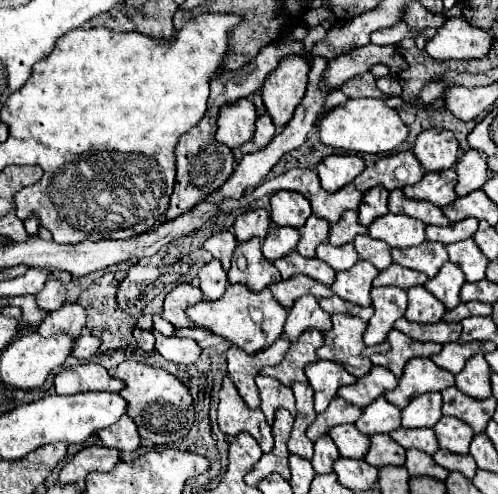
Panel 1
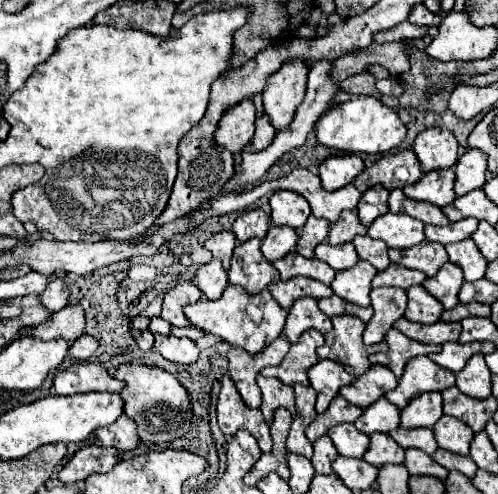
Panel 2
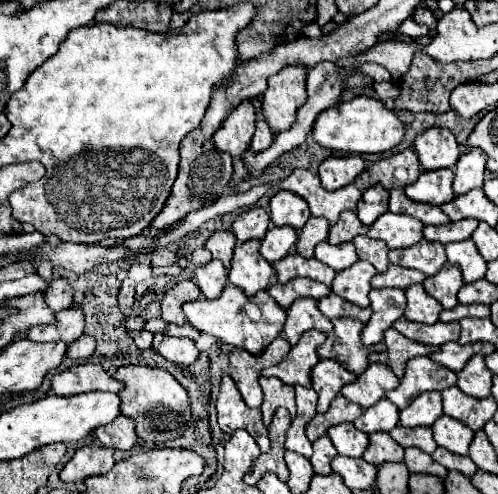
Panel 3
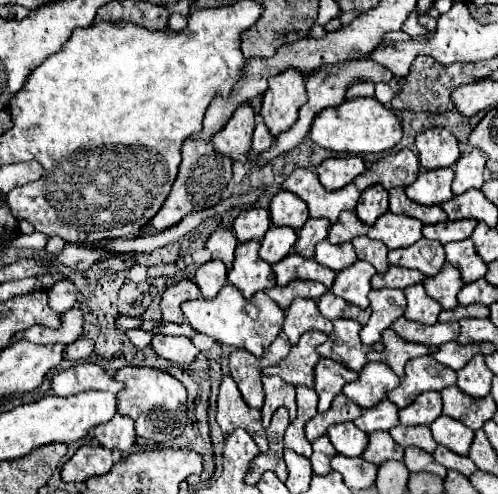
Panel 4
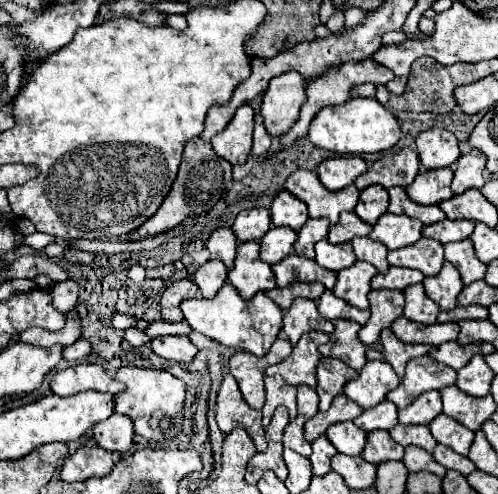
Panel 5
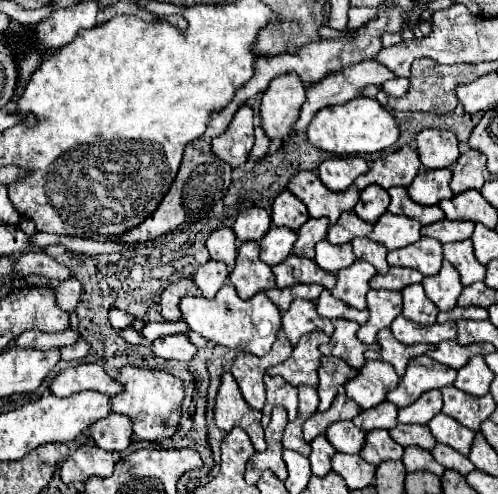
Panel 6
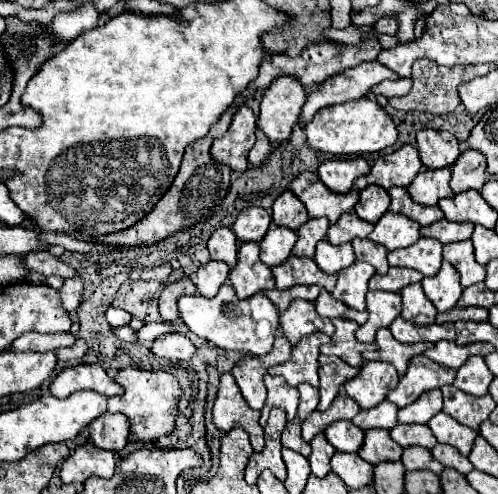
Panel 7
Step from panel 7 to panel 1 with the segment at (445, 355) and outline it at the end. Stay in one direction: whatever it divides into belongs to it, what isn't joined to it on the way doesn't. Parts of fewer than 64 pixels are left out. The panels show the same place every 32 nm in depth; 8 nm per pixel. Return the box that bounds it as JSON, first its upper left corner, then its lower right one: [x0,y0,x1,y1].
[430,342,482,374]

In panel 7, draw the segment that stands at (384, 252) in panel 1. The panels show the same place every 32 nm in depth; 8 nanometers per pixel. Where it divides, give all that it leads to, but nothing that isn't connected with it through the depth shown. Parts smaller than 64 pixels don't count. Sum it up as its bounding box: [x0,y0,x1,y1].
[352,238,388,274]

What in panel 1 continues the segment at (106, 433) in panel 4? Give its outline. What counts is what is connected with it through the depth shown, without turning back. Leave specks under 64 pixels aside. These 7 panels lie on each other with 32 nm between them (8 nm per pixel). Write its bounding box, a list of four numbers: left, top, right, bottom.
[98,414,140,452]

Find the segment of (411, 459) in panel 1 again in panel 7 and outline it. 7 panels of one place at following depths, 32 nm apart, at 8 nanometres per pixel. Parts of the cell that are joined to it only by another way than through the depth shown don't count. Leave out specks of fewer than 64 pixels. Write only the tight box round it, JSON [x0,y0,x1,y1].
[402,446,444,476]

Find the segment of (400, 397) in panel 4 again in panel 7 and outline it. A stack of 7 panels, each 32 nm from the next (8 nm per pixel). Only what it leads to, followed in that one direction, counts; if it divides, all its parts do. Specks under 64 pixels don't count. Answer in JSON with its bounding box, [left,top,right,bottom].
[388,356,456,408]

